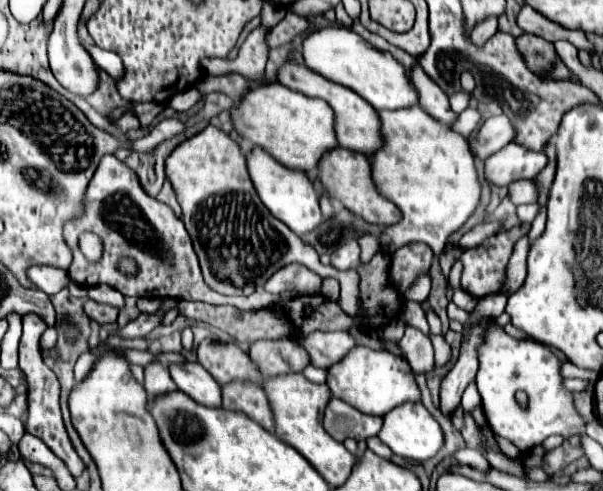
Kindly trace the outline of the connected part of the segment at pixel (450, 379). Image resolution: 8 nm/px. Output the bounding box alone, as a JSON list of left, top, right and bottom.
[439,327,481,417]

